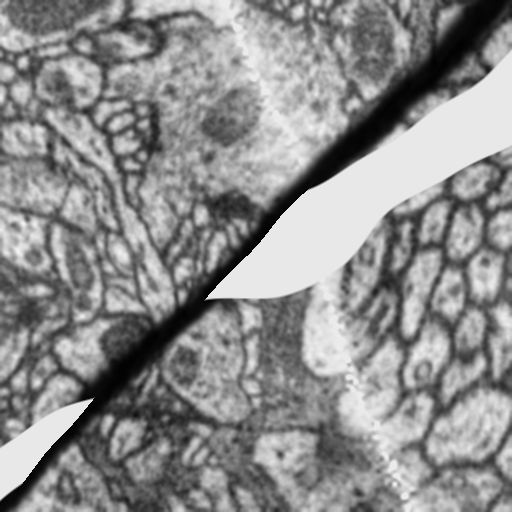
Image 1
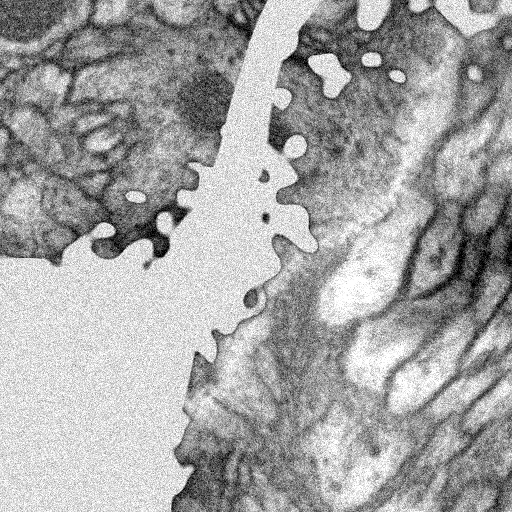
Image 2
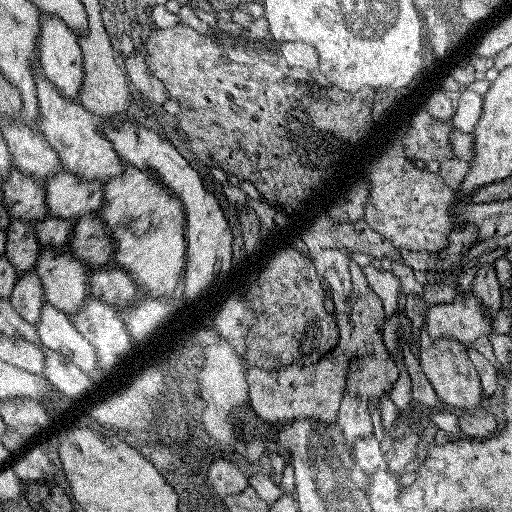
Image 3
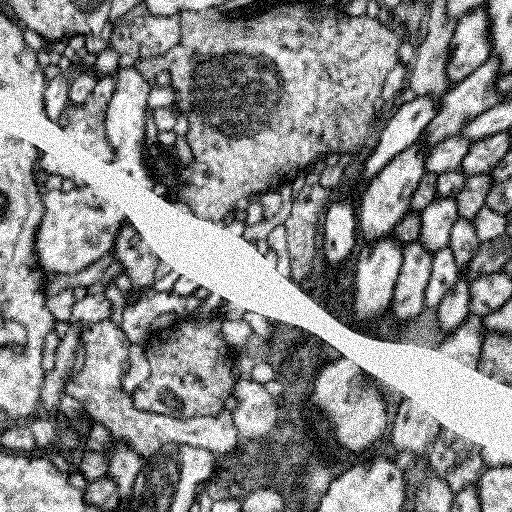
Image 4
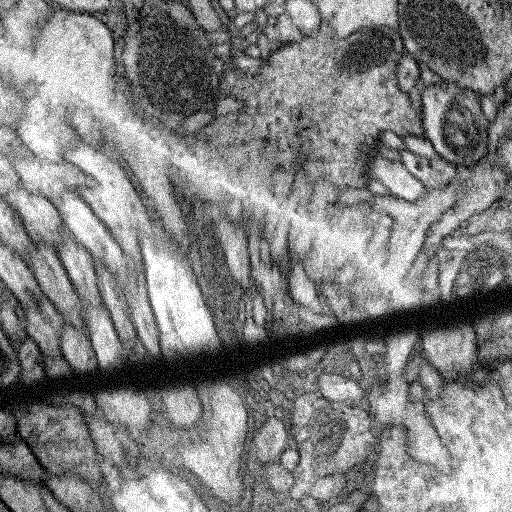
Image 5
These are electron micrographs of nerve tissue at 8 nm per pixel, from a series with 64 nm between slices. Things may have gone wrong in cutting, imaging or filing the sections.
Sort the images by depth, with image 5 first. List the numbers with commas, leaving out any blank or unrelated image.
5, 1, 2, 3, 4

